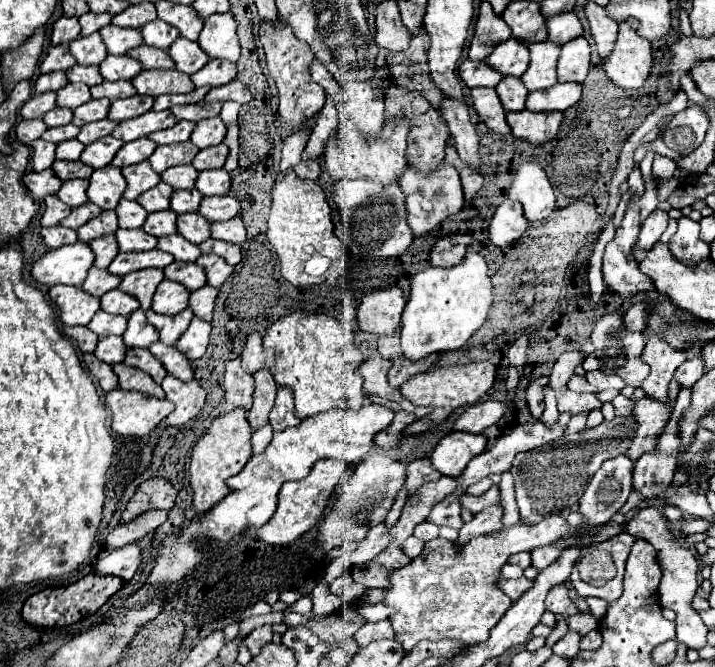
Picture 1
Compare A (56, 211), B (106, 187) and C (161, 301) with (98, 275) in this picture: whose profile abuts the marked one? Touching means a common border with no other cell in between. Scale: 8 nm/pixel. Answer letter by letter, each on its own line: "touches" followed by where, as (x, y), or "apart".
A: apart
B: apart
C: apart

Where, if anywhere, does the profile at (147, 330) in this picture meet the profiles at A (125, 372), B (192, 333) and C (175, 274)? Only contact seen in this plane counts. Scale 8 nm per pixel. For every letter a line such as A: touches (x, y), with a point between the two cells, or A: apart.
A: apart
B: apart
C: apart

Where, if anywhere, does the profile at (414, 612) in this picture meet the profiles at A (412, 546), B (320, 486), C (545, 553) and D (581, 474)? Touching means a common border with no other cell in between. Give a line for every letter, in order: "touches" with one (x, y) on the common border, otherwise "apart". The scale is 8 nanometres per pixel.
A: touches (419, 553)
B: apart
C: touches (545, 544)
D: touches (541, 519)

